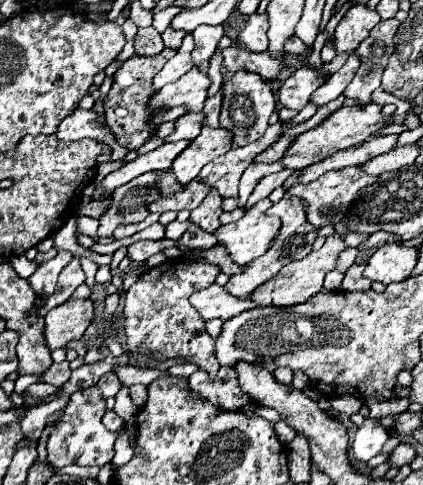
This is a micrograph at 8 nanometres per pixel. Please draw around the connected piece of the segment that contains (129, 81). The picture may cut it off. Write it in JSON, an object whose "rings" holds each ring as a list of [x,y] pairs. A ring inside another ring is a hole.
{"rings":[[[163,48],[157,56],[137,56],[133,54],[113,76],[113,86],[109,94],[103,98],[105,108],[105,122],[113,130],[115,140],[119,146],[125,146],[129,150],[141,148],[149,138],[151,132],[157,130],[157,126],[151,122],[151,118],[157,112],[147,112],[147,100],[155,94],[153,90],[153,76],[163,68],[163,64],[175,56],[175,48]]]}

